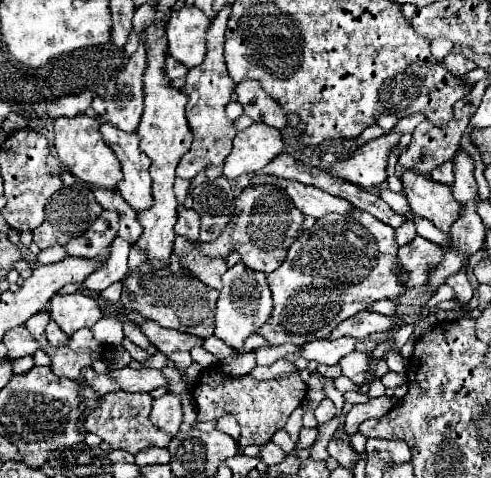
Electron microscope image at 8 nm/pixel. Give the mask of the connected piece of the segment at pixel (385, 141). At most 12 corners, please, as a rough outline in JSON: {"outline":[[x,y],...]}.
{"outline":[[381,135],[335,161],[331,175],[363,189],[387,181],[401,135]]}

